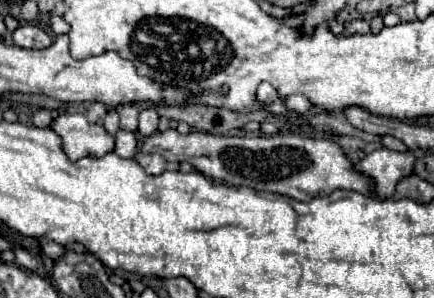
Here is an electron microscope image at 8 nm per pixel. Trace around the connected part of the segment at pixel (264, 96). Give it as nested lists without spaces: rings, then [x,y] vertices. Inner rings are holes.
[[[261,82],[261,84],[257,86],[255,98],[257,98],[257,102],[259,102],[259,104],[269,106],[269,104],[273,104],[273,102],[277,102],[277,100],[279,100],[279,94],[277,94],[277,90],[275,90],[269,82]]]

